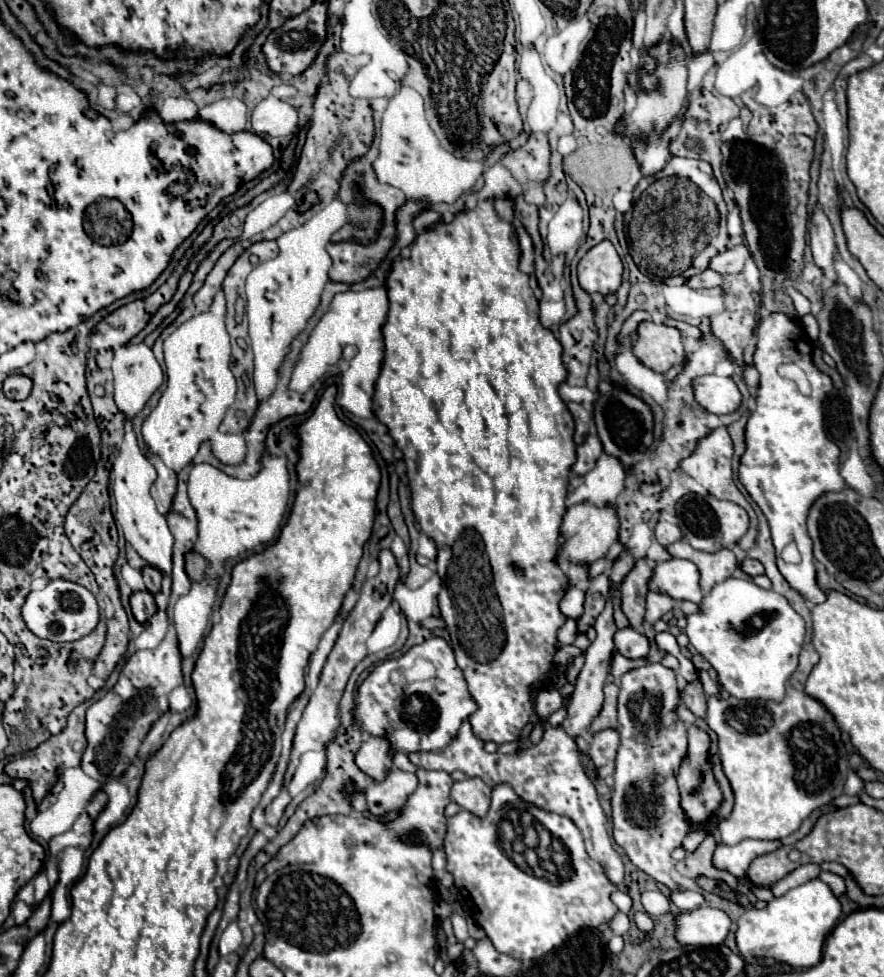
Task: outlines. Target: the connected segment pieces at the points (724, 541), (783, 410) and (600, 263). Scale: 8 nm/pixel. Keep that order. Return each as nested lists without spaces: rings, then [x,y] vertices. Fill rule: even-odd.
[[[691,494],[681,500],[679,510],[677,510],[677,524],[683,532],[683,538],[699,550],[705,552],[717,552],[721,548],[729,548],[731,544],[737,544],[741,536],[747,532],[749,526],[749,516],[747,512],[729,500],[719,500],[715,496],[697,496]]]
[[[769,314],[761,326],[759,326],[759,340],[757,340],[757,350],[755,350],[755,368],[761,374],[759,380],[759,390],[757,390],[757,408],[749,416],[747,428],[745,428],[745,440],[747,440],[747,450],[741,458],[739,466],[739,482],[747,488],[749,496],[757,502],[757,506],[763,510],[769,526],[771,526],[771,536],[773,536],[773,546],[777,550],[777,568],[783,574],[783,578],[789,582],[789,586],[805,596],[811,604],[819,604],[826,600],[826,593],[817,586],[817,570],[815,570],[815,560],[813,560],[813,542],[809,538],[805,520],[809,514],[811,504],[825,492],[839,492],[845,488],[845,480],[839,474],[839,448],[833,444],[823,427],[824,410],[823,403],[828,397],[829,390],[833,388],[831,378],[823,372],[819,372],[811,360],[811,342],[807,342],[807,336],[801,328],[799,322],[787,318],[785,314]],[[793,364],[801,368],[811,384],[811,394],[805,396],[799,392],[799,386],[791,380],[785,378],[779,370],[781,366]],[[795,542],[799,554],[801,554],[801,564],[787,564],[781,558],[781,552],[787,544]]]
[[[609,240],[593,246],[577,266],[579,284],[587,294],[615,294],[623,280],[623,264]]]

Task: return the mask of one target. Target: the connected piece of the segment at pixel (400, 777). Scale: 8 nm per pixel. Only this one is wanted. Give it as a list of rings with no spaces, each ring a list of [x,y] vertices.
[[[399,768],[389,770],[383,784],[373,784],[371,788],[365,790],[369,812],[373,816],[383,816],[401,810],[417,786],[419,786],[417,774],[403,772]]]

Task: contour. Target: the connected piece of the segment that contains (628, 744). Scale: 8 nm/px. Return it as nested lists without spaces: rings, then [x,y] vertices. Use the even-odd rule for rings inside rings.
[[[645,664],[637,670],[631,670],[623,676],[619,686],[619,736],[621,746],[615,760],[615,784],[611,794],[613,808],[613,840],[625,850],[629,860],[643,870],[647,876],[657,882],[669,886],[671,890],[677,884],[671,878],[671,870],[675,862],[671,860],[671,852],[681,846],[685,834],[689,832],[689,822],[679,806],[679,788],[677,788],[677,772],[679,764],[687,752],[687,728],[683,720],[675,714],[681,704],[681,692],[677,688],[675,672],[665,668],[663,664]]]

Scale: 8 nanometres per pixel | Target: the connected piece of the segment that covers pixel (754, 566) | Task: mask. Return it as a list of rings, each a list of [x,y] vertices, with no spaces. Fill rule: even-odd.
[[[745,558],[745,560],[743,560],[741,570],[743,570],[745,574],[749,574],[749,576],[757,576],[757,574],[763,574],[763,572],[765,572],[763,564],[761,564],[759,560],[751,560],[751,558]]]

